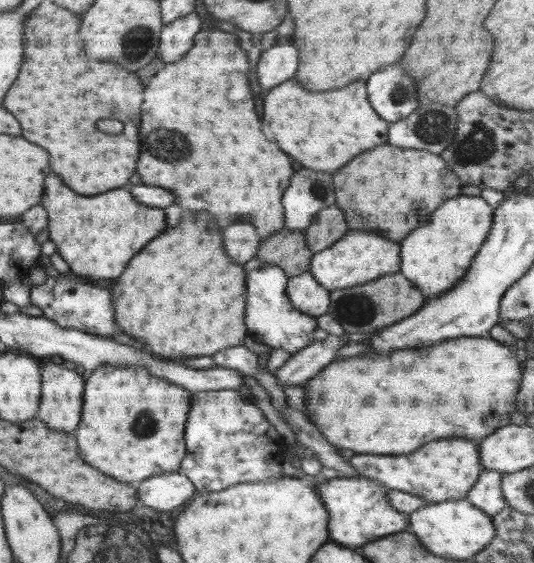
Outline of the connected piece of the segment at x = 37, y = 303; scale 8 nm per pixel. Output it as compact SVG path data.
M60 274L59 277L47 275L42 284L29 289L29 300L31 306L43 312L43 317L63 328L75 328L103 337L117 336L121 333L121 327L115 323L115 303L109 286L94 286L87 280L71 278L67 274Z

